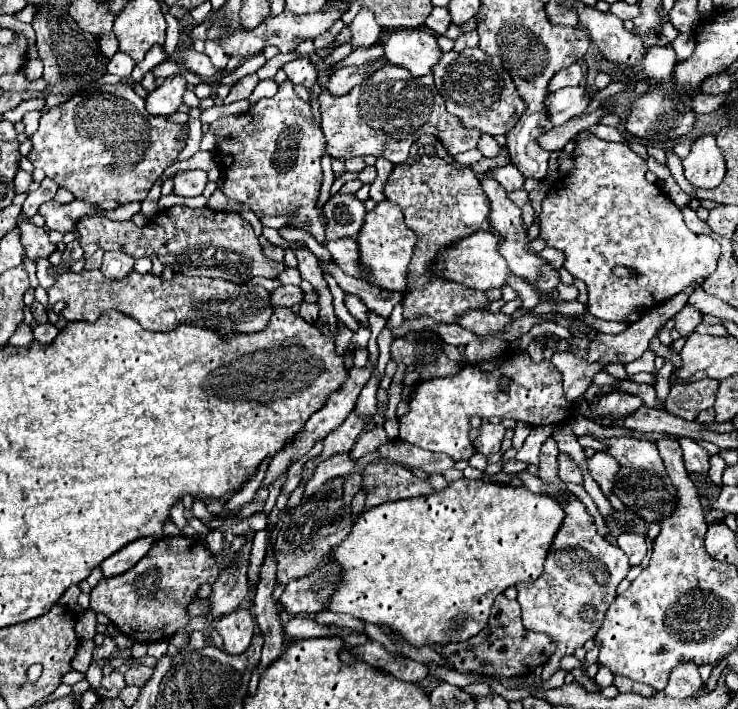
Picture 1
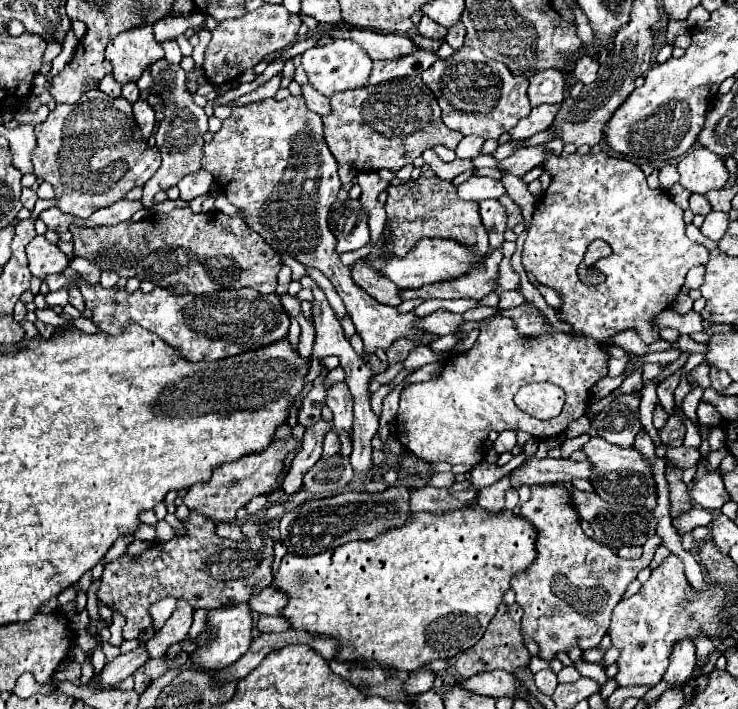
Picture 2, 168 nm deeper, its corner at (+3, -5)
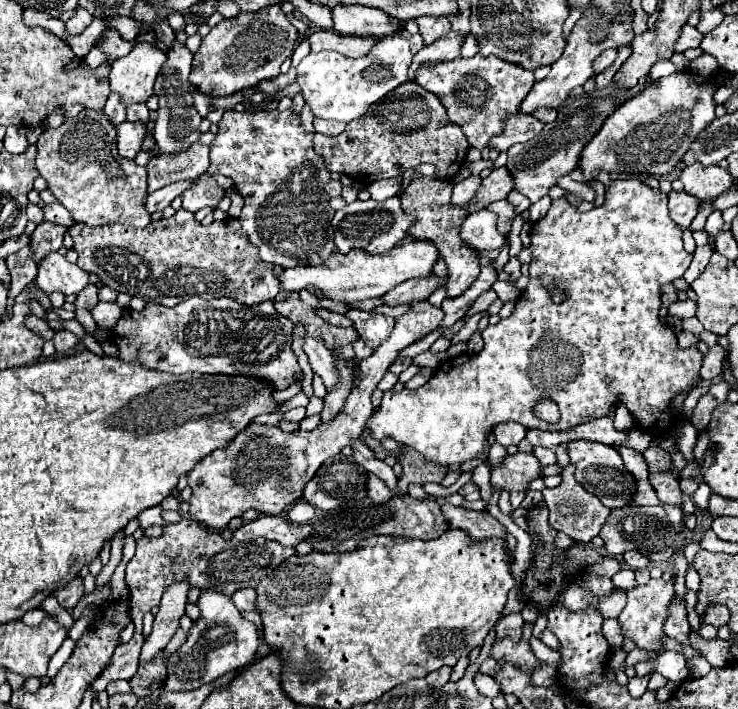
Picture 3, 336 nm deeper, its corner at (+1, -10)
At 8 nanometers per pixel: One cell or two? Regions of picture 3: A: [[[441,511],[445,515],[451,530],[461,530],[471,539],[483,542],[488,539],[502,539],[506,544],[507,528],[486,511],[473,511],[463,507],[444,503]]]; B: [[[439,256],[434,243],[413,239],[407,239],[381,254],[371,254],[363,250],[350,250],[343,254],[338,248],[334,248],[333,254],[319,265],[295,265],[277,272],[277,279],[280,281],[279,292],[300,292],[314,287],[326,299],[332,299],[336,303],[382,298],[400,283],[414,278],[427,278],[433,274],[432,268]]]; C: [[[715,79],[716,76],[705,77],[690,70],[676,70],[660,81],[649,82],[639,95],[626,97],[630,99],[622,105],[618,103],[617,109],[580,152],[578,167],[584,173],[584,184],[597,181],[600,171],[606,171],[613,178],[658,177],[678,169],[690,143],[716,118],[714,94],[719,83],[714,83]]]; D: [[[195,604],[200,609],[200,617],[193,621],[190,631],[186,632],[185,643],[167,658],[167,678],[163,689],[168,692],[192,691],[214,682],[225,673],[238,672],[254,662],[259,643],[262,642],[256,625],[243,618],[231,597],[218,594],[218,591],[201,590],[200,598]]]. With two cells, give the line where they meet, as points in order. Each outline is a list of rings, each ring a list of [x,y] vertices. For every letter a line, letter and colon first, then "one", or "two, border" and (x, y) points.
A: one
B: one
C: one
D: one

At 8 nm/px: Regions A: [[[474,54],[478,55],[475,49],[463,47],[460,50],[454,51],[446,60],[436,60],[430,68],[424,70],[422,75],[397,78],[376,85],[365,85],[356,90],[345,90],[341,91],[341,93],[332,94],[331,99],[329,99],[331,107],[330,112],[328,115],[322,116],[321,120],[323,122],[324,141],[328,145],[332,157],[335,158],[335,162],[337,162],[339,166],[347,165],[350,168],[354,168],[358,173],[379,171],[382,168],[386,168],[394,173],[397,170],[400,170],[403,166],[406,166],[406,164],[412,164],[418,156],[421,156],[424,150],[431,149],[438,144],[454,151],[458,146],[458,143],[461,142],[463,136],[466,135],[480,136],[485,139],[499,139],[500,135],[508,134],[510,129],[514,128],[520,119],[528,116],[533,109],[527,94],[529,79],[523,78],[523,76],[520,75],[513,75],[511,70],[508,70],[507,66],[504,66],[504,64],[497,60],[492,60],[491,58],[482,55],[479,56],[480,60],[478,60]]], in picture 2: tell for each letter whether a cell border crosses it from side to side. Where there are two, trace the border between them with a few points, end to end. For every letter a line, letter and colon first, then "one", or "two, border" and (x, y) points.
A: two, border (421, 75), (423, 83), (436, 98), (441, 121), (449, 129), (459, 131), (463, 135)

